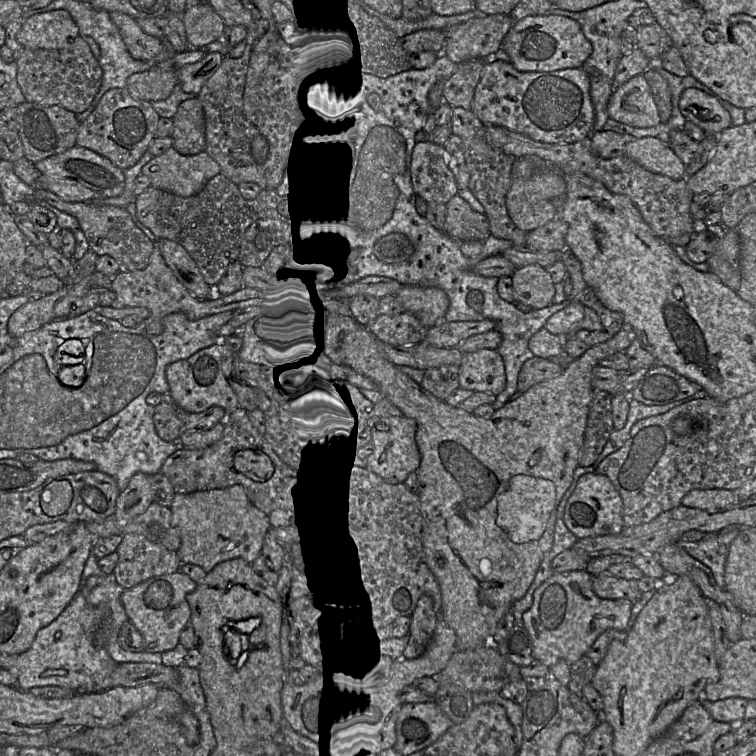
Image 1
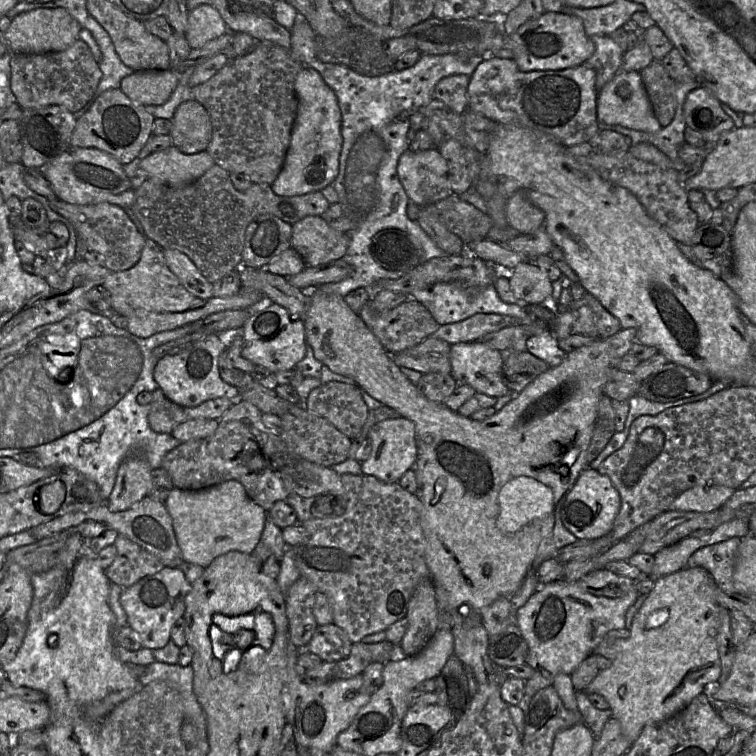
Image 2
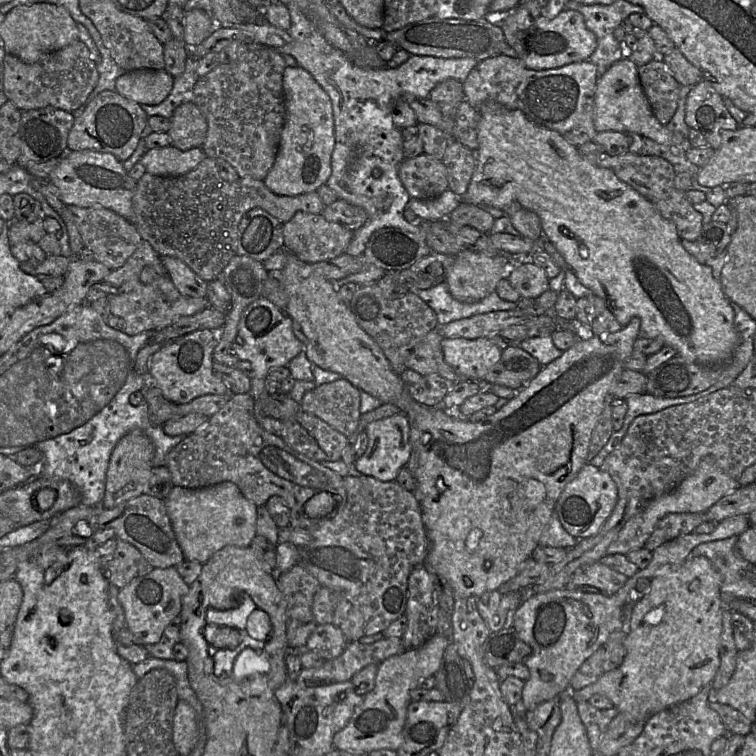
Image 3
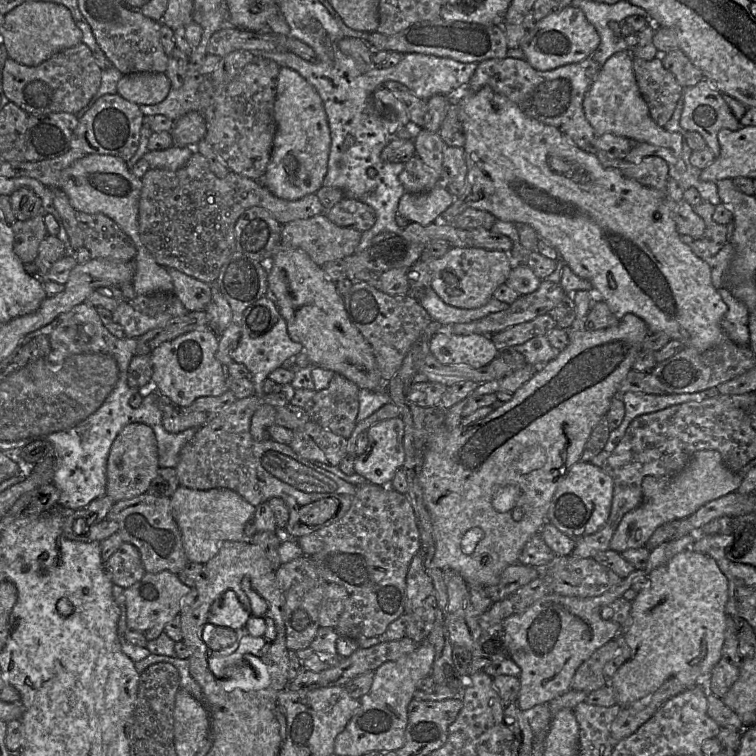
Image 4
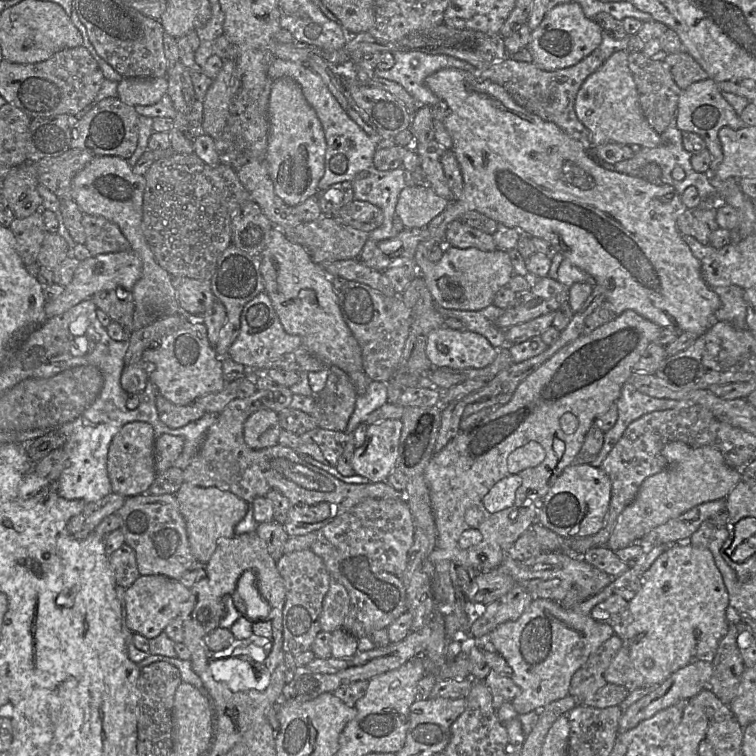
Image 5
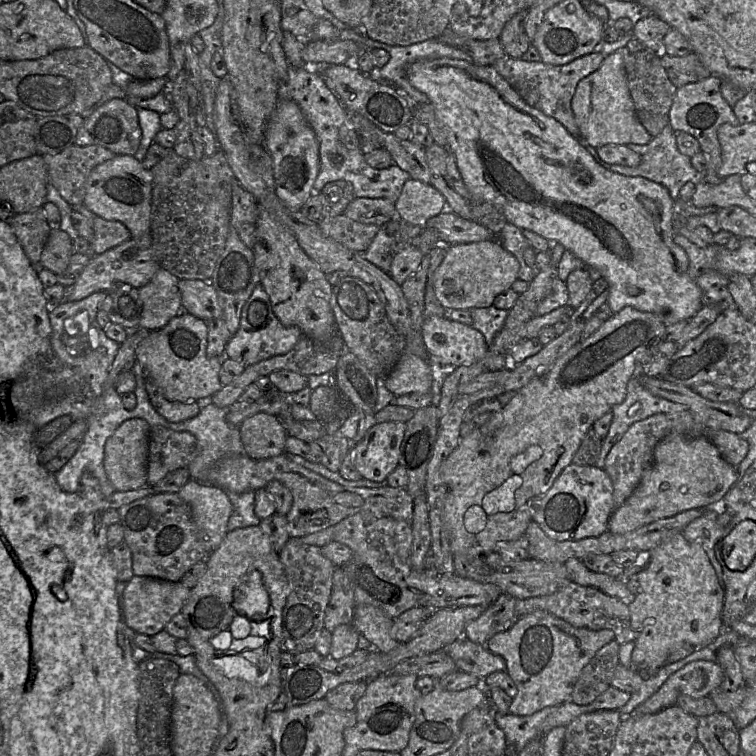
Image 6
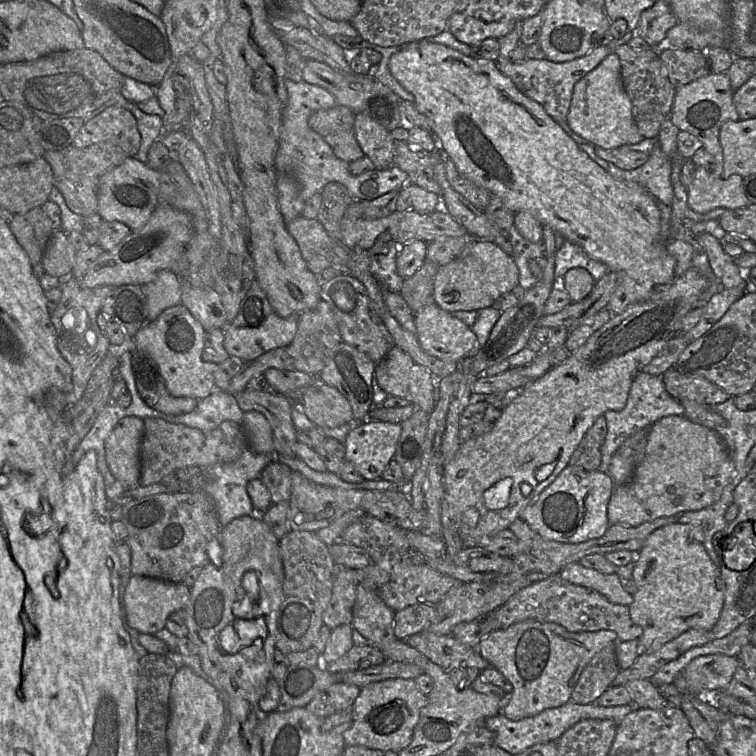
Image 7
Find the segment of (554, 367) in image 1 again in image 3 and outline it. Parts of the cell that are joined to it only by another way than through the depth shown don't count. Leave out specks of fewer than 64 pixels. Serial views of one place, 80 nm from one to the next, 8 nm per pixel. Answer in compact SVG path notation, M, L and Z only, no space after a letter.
M508 347L502 350L500 360L489 370L481 384L501 385L519 391L538 375L541 368L537 359L525 350L520 347Z

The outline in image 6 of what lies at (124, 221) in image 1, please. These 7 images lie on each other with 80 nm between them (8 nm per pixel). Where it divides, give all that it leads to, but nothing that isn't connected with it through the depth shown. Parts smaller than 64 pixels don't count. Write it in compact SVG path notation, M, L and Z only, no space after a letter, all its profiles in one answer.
M96 216L93 228L94 238L91 241L91 250L94 255L100 255L131 238L128 228L119 221L109 221Z

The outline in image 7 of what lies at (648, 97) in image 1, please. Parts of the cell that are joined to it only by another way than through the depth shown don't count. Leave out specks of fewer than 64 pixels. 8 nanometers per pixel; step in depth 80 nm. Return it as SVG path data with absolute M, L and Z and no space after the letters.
M611 52L596 68L575 85L566 119L573 132L595 147L619 148L637 144L644 138L633 117L631 101L623 87L619 56Z

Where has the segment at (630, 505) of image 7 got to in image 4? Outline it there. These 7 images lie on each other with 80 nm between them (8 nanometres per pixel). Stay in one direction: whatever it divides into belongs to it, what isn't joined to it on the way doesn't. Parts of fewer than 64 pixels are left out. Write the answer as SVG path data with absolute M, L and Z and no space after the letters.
M715 450L695 452L684 469L675 475L644 477L641 483L642 501L639 506L622 517L611 538L610 550L621 553L628 549L645 547L659 526L673 520L684 519L704 504L736 492L741 481L742 475L728 469L720 453Z

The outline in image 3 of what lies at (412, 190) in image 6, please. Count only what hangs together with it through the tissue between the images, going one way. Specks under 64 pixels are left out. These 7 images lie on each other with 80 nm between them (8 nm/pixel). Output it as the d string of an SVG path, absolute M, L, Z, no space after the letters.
M450 190L432 199L410 199L406 208L412 210L421 221L442 221L461 203L460 197Z

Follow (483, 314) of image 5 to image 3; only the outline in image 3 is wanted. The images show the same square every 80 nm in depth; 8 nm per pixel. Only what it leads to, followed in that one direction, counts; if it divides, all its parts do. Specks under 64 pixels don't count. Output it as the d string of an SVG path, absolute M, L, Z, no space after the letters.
M444 283L415 293L434 311L439 326L479 314L512 310L517 304L502 300L495 291L478 302L463 303L452 297Z

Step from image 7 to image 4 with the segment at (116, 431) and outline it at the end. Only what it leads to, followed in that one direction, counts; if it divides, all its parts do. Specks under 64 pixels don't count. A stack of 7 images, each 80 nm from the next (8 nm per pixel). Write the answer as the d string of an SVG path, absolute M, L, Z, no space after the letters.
M144 423L126 425L110 448L107 461L106 495L110 496L114 502L118 502L147 493L159 468L157 441L152 428Z

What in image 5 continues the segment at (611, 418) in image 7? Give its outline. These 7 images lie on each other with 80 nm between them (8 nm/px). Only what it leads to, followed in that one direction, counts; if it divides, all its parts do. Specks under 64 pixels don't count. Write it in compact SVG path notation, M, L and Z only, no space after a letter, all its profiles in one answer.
M628 382L623 385L621 394L615 403L618 409L618 418L615 425L604 434L603 446L596 458L590 463L594 467L602 465L607 454L631 422L654 411L681 409L693 405L690 401L651 397L639 392Z

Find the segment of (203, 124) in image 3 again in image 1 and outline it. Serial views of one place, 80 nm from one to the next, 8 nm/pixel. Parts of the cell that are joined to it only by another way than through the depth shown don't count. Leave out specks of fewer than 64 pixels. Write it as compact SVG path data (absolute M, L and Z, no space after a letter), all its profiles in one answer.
M197 96L179 104L172 123L171 137L176 151L183 155L195 155L205 151L205 113Z

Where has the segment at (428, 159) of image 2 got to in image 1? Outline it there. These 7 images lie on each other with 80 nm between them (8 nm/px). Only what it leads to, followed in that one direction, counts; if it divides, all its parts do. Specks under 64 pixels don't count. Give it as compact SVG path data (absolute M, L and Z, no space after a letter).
M428 140L416 142L409 171L414 194L426 202L446 204L457 195L458 187L442 145Z

